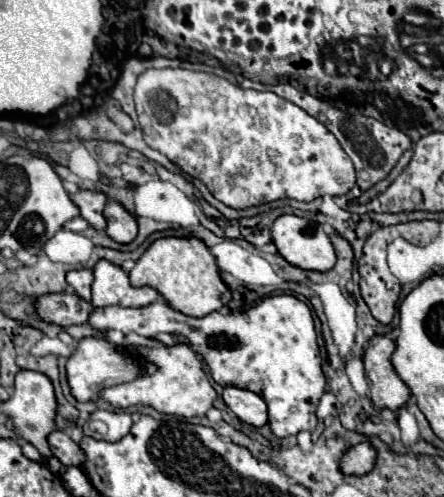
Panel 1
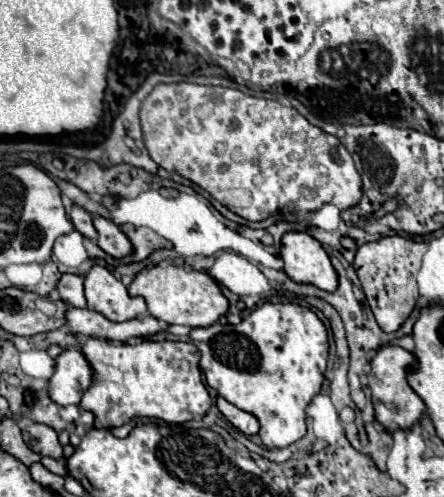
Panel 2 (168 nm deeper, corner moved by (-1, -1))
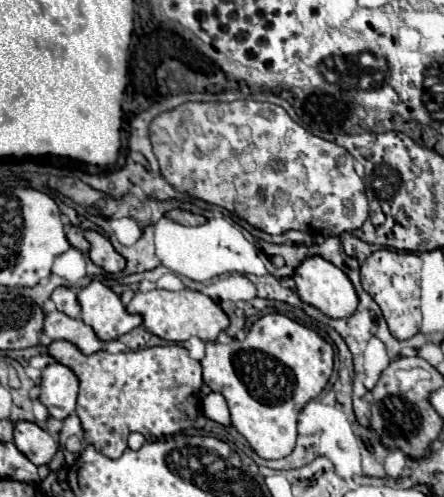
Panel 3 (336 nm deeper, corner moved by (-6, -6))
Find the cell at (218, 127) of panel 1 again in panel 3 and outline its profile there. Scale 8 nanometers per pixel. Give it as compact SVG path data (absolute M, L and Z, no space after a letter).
M247 100L185 102L153 118L149 132L161 174L173 188L223 206L263 232L283 234L287 230L301 230L341 234L363 226L369 216L365 184L353 170L353 156L335 142L307 132L277 104Z

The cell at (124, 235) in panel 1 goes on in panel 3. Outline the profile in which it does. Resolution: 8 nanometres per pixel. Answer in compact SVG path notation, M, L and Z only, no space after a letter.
M85 230L85 238L91 242L89 256L97 266L101 266L105 272L111 272L111 274L125 270L125 264L127 264L125 258L113 248L113 244L105 234L97 230Z

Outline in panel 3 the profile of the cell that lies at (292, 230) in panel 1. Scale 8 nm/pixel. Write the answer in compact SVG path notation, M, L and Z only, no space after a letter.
M309 256L305 258L293 274L293 280L297 284L297 294L301 296L303 302L317 306L321 312L325 312L331 318L347 318L355 312L357 308L357 294L355 288L351 284L351 280L347 278L345 272L341 272L337 266L333 266L331 262L327 262L321 256Z

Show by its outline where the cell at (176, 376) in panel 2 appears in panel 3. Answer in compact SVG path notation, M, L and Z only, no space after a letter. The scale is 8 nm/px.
M55 340L49 346L49 354L69 366L79 378L75 412L81 418L85 442L109 458L123 454L131 432L155 438L177 434L193 426L201 412L203 366L183 346L155 346L119 354L101 350L99 354L85 356L75 344Z

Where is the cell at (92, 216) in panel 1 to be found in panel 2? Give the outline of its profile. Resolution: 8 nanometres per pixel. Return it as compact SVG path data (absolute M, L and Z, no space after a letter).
M74 205L68 217L70 217L74 229L76 229L80 235L88 237L90 241L94 241L94 239L98 237L96 229L94 229L94 225L92 225L92 215L90 215L88 211L84 211L82 207L76 207L76 205Z

